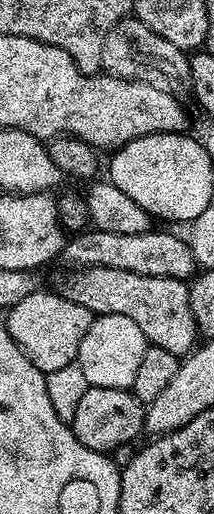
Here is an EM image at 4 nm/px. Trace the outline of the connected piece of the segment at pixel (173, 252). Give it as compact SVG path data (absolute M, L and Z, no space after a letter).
M90 228L85 232L75 233L71 238L74 239L65 243L64 258L67 258L74 268L107 266L110 270L134 272L138 274L139 279L144 276L160 276L190 280L196 274L196 263L189 241L185 237L177 238L166 230L151 228L143 234L113 234Z

